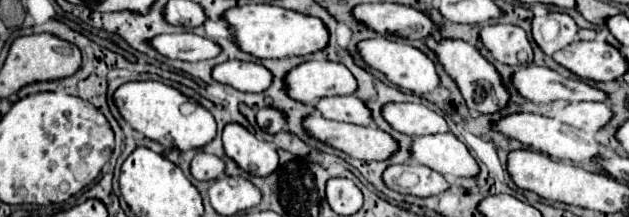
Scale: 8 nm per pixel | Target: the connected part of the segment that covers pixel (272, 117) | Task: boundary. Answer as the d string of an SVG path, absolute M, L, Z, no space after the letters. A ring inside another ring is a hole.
M263 108L255 114L257 126L267 134L277 134L283 130L283 112L275 112L275 108Z

